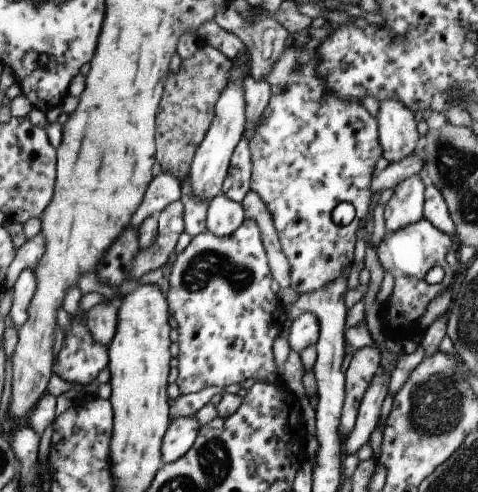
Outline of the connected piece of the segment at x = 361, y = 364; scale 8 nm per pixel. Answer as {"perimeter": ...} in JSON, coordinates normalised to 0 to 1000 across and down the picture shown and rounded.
{"perimeter":[[[791,705],[749,709],[722,756],[722,811],[709,878],[728,886],[741,874],[755,809],[782,762],[795,752],[797,713]]]}

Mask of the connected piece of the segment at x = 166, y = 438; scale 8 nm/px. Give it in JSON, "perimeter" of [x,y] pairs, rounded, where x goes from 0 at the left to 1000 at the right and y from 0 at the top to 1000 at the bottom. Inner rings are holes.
{"perimeter":[[[368,848],[347,872],[337,902],[341,941],[358,941],[381,931],[408,900],[414,876],[410,848]]]}

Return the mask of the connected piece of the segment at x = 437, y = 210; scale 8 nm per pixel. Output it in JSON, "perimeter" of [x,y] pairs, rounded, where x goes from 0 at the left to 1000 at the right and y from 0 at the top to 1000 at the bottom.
{"perimeter":[[[889,378],[885,443],[906,455],[921,472],[937,480],[954,476],[954,461],[939,433],[933,409],[912,378]]]}

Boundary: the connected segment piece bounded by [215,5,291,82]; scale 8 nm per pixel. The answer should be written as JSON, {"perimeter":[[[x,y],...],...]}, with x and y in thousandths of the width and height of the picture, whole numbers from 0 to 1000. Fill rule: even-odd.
{"perimeter":[[[477,10],[458,14],[450,33],[450,45],[469,57],[469,61],[487,65],[513,89],[525,120],[521,150],[540,167],[552,167],[567,148],[573,128],[590,118],[592,106],[607,87],[609,73],[605,65],[577,39],[571,39],[569,33],[523,47],[485,10]]]}

